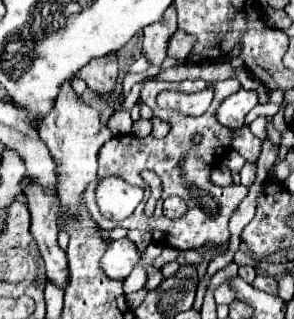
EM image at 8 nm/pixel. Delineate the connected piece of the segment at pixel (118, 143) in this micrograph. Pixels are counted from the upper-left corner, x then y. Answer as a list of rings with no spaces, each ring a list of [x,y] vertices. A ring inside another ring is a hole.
[[[227,78],[223,82],[215,82],[215,98],[209,106],[209,110],[201,116],[185,116],[179,114],[177,110],[163,110],[157,106],[157,94],[161,90],[175,90],[175,92],[185,92],[185,94],[193,94],[207,88],[205,80],[185,80],[185,82],[163,82],[163,80],[150,80],[144,84],[141,89],[140,99],[147,106],[153,106],[155,116],[167,120],[171,124],[171,132],[157,140],[153,136],[147,138],[137,138],[137,136],[115,136],[111,138],[103,150],[99,152],[99,174],[97,180],[85,190],[85,204],[91,212],[91,216],[95,218],[95,222],[103,228],[103,230],[113,230],[115,226],[123,226],[123,228],[137,228],[137,230],[147,230],[153,240],[163,242],[167,246],[173,246],[177,250],[189,250],[189,248],[199,248],[205,242],[225,242],[229,238],[229,208],[227,208],[227,200],[223,200],[221,204],[217,204],[213,208],[213,184],[209,180],[209,172],[213,168],[213,164],[217,164],[219,156],[227,152],[227,142],[231,142],[231,130],[225,126],[219,126],[215,122],[215,106],[219,106],[219,102],[223,102],[227,96],[231,96],[233,92],[237,92],[241,88],[239,80]],[[201,134],[201,142],[199,146],[193,144],[193,136]],[[135,170],[153,170],[157,176],[161,176],[163,180],[163,194],[161,200],[157,202],[155,214],[143,216],[143,212],[135,210],[133,216],[125,218],[125,222],[101,222],[99,216],[99,208],[95,206],[95,188],[97,182],[103,180],[105,176],[121,176],[125,182],[135,184]],[[177,195],[185,198],[185,202],[189,204],[189,212],[179,218],[179,220],[169,220],[163,216],[163,200],[168,196]]]

